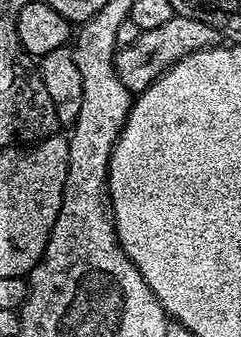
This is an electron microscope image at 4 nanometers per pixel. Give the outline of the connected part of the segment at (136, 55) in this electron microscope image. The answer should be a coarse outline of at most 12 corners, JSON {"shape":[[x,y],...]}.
{"shape":[[172,17],[114,53],[116,78],[143,92],[180,58],[217,48],[208,22]]}

